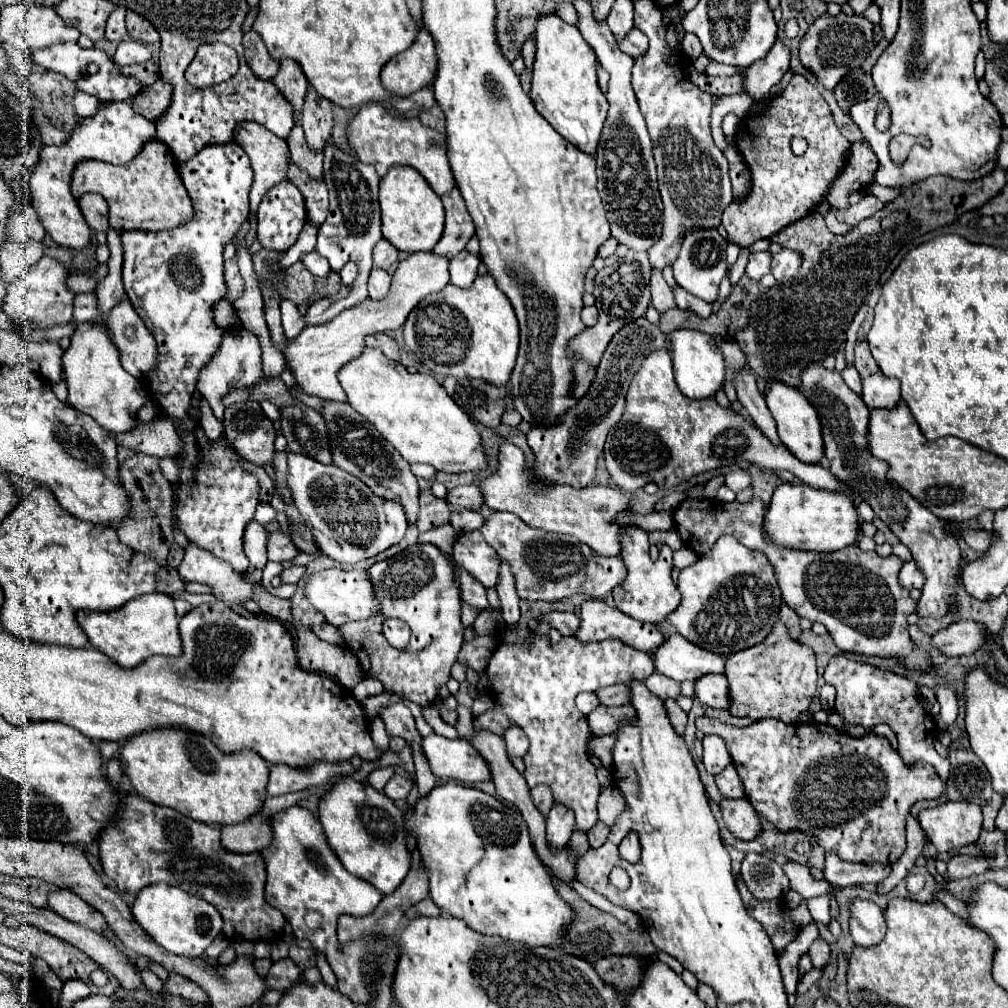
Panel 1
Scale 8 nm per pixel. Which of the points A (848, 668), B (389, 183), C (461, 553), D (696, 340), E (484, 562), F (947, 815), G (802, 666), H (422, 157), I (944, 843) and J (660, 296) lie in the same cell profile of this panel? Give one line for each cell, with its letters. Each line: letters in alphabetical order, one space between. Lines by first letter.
A
B
C E
D
F I
G
H
J

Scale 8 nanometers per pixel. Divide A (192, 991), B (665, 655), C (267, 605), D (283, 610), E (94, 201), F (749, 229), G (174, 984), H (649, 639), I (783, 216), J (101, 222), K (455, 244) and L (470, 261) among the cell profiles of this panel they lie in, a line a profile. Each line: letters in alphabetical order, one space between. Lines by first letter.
A G
B
C D
E J
F I
H
K
L

